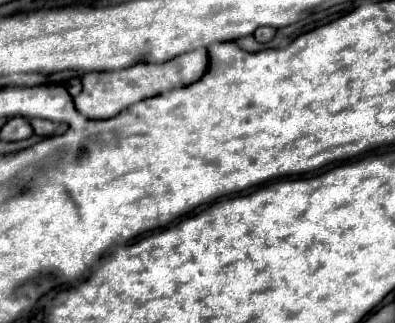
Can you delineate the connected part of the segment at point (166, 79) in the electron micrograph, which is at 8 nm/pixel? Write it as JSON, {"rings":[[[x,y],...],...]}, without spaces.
{"rings":[[[194,50],[190,54],[182,54],[178,58],[172,58],[164,64],[134,64],[126,70],[114,70],[114,72],[94,72],[82,76],[82,92],[73,98],[76,110],[90,118],[90,120],[106,120],[114,114],[126,110],[134,102],[164,94],[174,88],[190,86],[192,82],[198,82],[202,74],[208,70],[208,50]]]}

